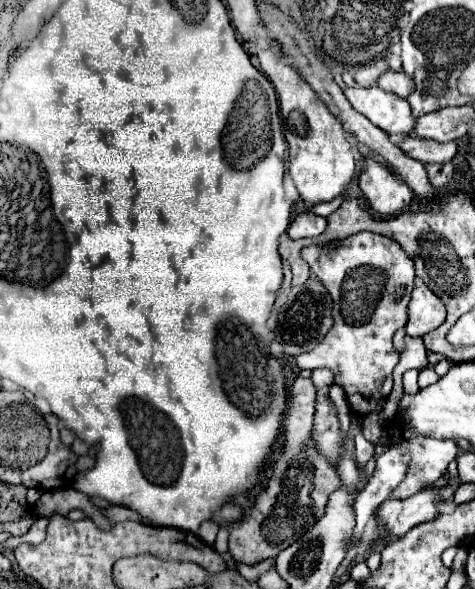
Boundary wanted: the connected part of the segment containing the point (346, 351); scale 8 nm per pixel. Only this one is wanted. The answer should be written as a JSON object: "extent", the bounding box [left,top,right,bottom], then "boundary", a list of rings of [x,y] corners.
{"extent":[296,232,414,416],"boundary":[[[358,232],[350,238],[332,240],[324,244],[310,244],[302,248],[302,258],[306,260],[314,276],[328,288],[334,304],[338,306],[338,314],[332,314],[334,326],[328,336],[324,336],[324,340],[316,344],[316,348],[298,354],[296,364],[300,368],[310,370],[328,368],[334,374],[334,382],[346,392],[350,410],[358,416],[378,412],[392,390],[392,370],[398,364],[398,354],[392,346],[392,336],[408,322],[408,302],[410,292],[414,288],[414,262],[404,254],[398,242],[372,232]]]}

